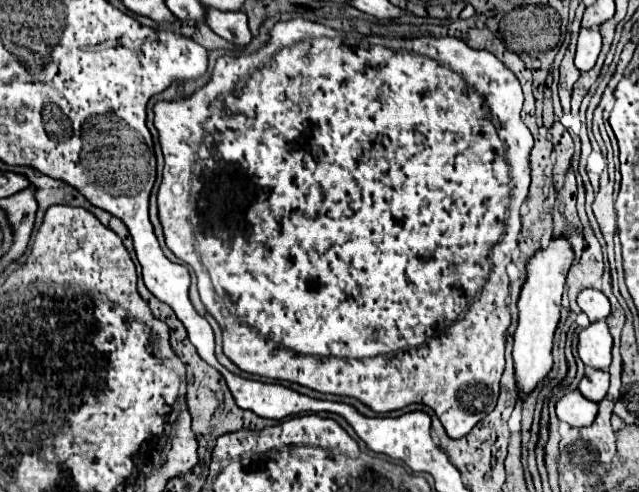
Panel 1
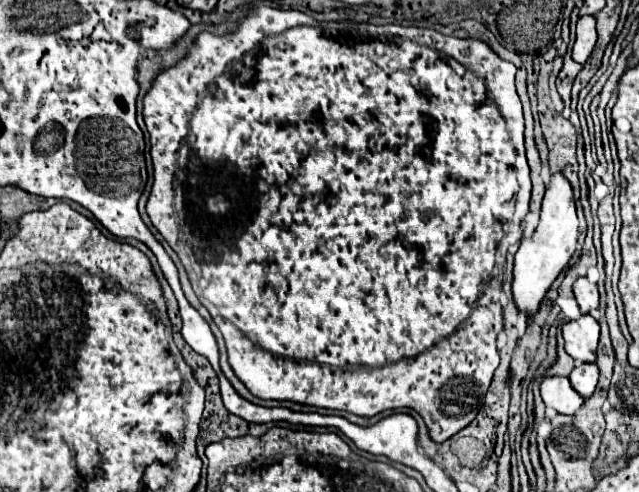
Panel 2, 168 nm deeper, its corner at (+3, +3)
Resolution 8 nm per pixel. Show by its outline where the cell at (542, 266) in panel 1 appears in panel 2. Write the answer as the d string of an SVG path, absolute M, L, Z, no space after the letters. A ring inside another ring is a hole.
M554 174L550 178L550 184L546 186L540 224L534 230L532 238L520 242L514 260L514 280L512 280L514 304L528 320L532 320L538 314L544 296L548 294L558 274L568 266L572 254L576 252L576 234L578 234L578 218L570 182L562 174Z

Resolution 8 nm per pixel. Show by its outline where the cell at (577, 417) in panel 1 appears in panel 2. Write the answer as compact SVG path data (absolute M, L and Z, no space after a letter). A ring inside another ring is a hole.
M562 376L544 378L544 382L540 386L540 394L542 394L544 404L548 408L554 408L560 414L572 416L584 404L584 398L570 386L570 380L562 378Z

